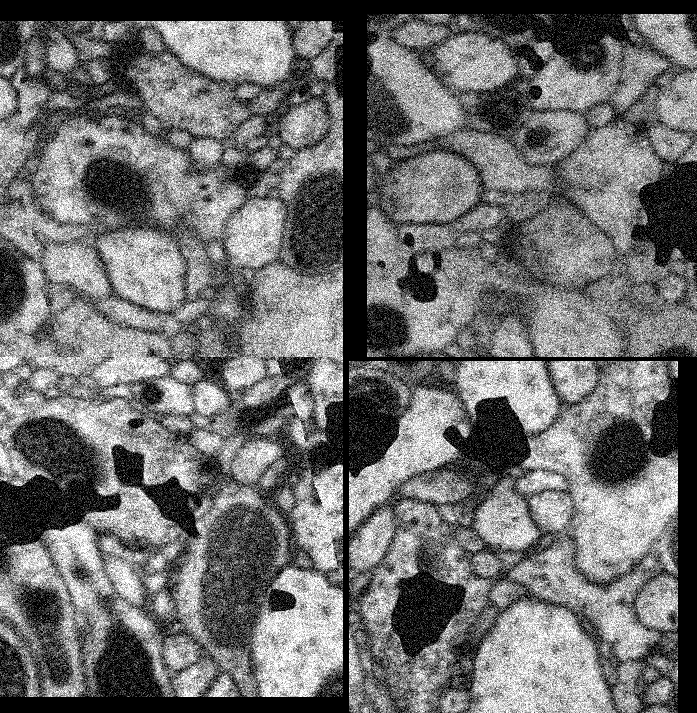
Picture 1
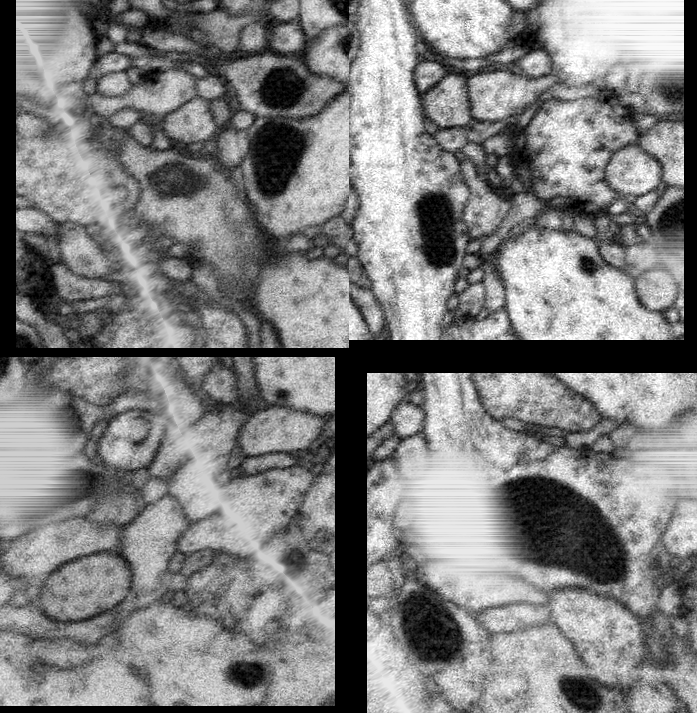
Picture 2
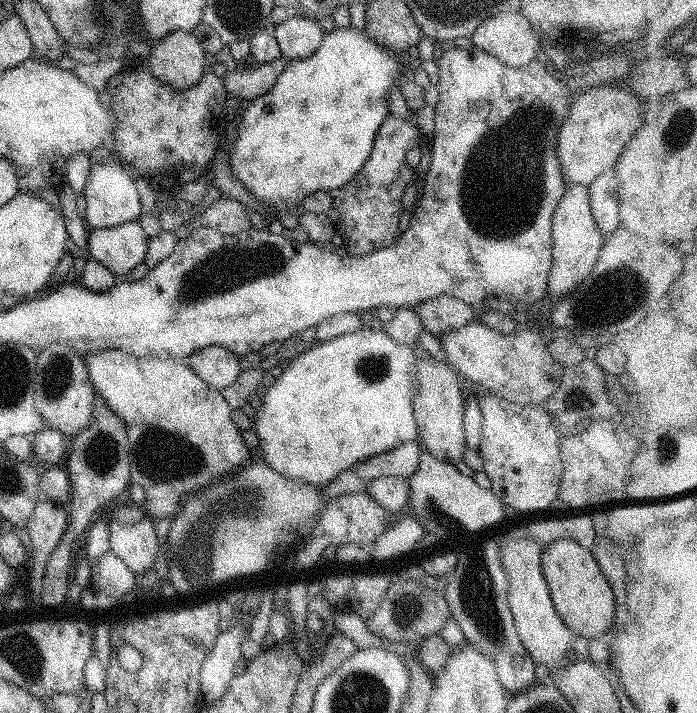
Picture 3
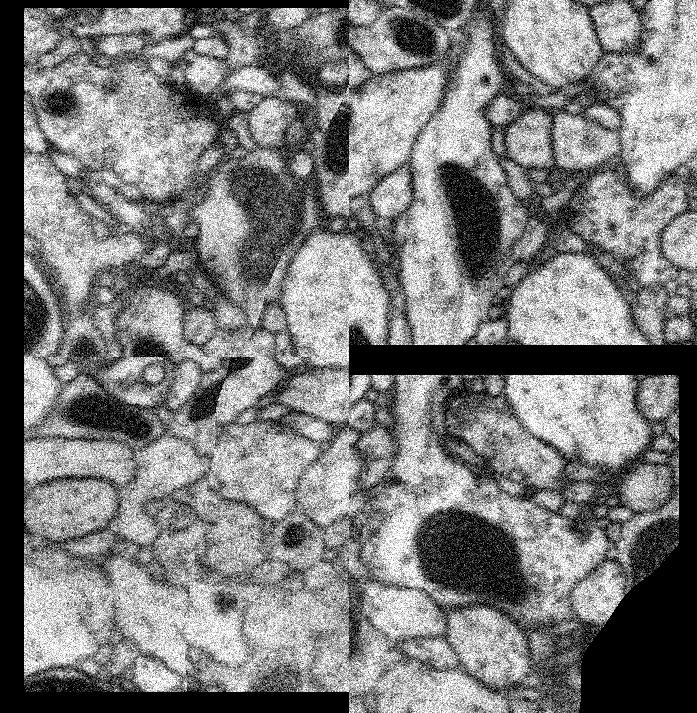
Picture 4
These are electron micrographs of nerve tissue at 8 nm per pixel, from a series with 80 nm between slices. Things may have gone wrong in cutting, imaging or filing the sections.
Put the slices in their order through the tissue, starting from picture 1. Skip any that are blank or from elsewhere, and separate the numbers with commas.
1, 4, 3, 2

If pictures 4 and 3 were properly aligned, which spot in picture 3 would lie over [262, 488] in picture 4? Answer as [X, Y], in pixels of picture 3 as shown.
[545, 439]

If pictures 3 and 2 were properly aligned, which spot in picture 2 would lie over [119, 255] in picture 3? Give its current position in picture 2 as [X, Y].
[445, 102]

